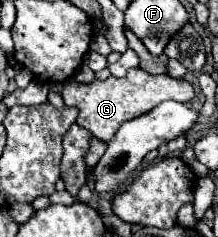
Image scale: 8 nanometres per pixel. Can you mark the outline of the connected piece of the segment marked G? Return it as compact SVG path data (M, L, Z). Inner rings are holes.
M130 68L124 78L114 78L108 76L106 80L92 80L88 84L76 82L76 80L66 80L62 98L66 106L78 108L78 120L76 124L92 132L94 138L102 142L110 142L116 130L126 122L136 116L142 116L156 108L164 100L176 100L176 102L190 102L194 98L194 88L186 80L176 80L166 74L152 76L144 72L142 68Z

